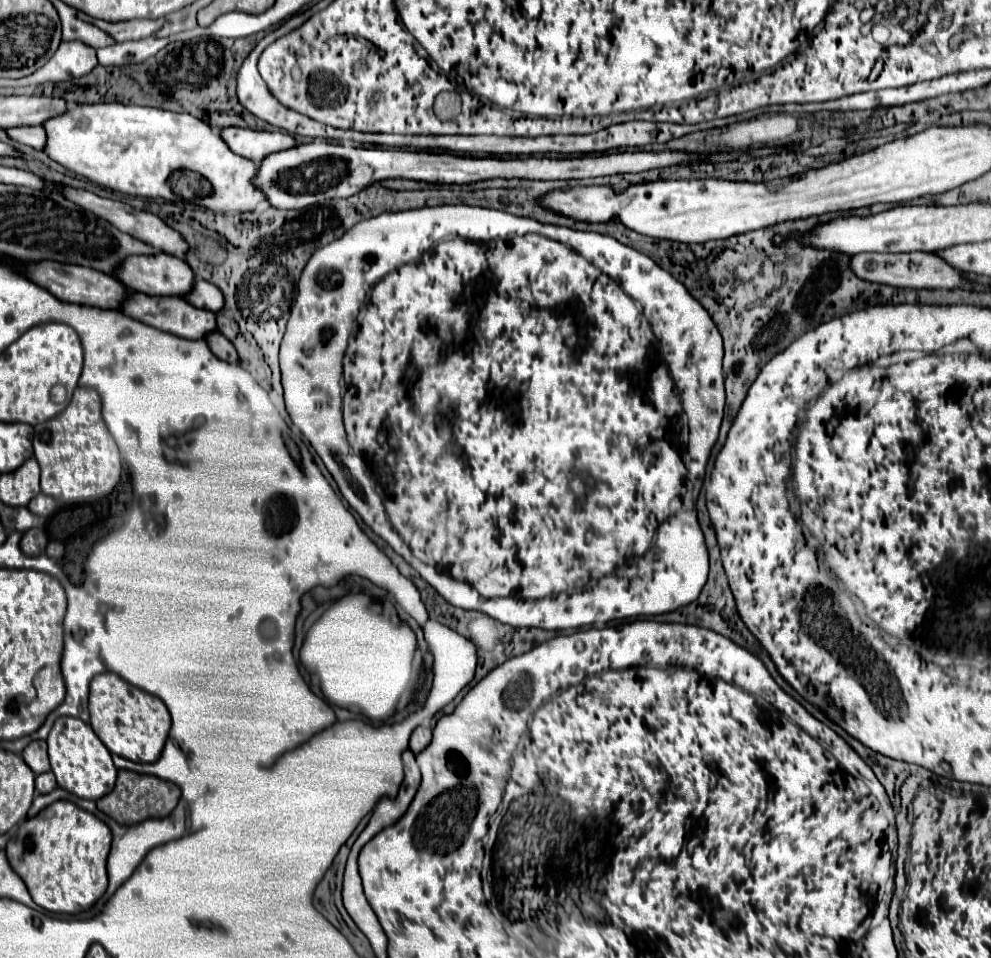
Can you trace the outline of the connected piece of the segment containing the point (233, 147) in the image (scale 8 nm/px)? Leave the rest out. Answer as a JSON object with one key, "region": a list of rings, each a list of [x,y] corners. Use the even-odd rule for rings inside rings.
{"region":[[[224,127],[220,131],[220,137],[230,147],[230,151],[254,163],[260,163],[266,155],[274,151],[282,151],[286,147],[296,145],[296,141],[286,133],[252,131],[252,129],[240,129],[240,127]]]}

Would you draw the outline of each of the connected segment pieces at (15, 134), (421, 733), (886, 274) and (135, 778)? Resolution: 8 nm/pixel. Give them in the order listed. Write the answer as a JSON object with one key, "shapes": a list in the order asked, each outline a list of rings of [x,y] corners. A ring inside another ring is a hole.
{"shapes":[[[[26,125],[26,127],[10,127],[6,129],[8,137],[22,143],[22,145],[30,145],[34,149],[42,149],[46,143],[46,133],[44,127],[34,127],[34,125]]],[[[420,725],[410,737],[410,749],[414,753],[420,753],[430,743],[430,739],[432,739],[432,727],[430,725]]],[[[860,253],[850,259],[850,269],[864,281],[892,285],[900,289],[956,289],[970,287],[958,271],[954,271],[948,263],[938,259],[934,253]]],[[[120,769],[114,789],[108,795],[104,795],[102,799],[98,799],[96,803],[98,803],[98,809],[102,813],[110,815],[116,823],[134,825],[134,823],[140,823],[144,819],[170,815],[172,809],[176,807],[178,799],[180,799],[180,787],[174,785],[172,781],[164,781],[160,777],[154,777],[154,775],[142,775],[142,773]]]]}

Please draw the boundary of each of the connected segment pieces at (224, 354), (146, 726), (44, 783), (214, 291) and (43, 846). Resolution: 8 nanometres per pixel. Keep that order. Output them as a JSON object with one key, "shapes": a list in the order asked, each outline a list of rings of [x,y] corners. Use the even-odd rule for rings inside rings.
{"shapes":[[[[218,331],[208,333],[208,335],[206,335],[206,343],[208,343],[208,347],[214,351],[214,355],[218,355],[220,359],[230,361],[230,363],[234,363],[234,361],[238,359],[234,345],[232,345],[222,333],[218,333]]],[[[100,673],[90,683],[88,709],[94,733],[112,753],[140,763],[154,763],[160,757],[170,729],[170,713],[158,697],[128,685],[116,673]]],[[[50,771],[36,775],[36,791],[38,793],[50,793],[54,787],[56,787],[56,779]]],[[[196,279],[196,283],[192,285],[190,293],[184,295],[184,299],[191,304],[201,305],[214,313],[218,312],[224,306],[222,293],[218,291],[218,287],[214,287],[212,283],[206,283],[204,279]]],[[[56,801],[18,827],[6,845],[6,857],[26,883],[36,905],[52,913],[80,913],[92,907],[108,887],[106,857],[110,841],[108,825],[96,815],[70,801]]]]}

